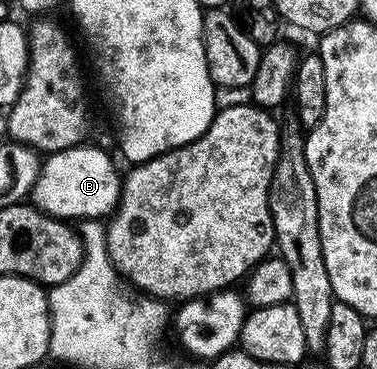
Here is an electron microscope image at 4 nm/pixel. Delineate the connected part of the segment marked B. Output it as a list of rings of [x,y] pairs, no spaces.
[[[82,143],[48,154],[33,178],[31,203],[36,209],[62,219],[105,219],[121,200],[122,174],[101,149]]]

